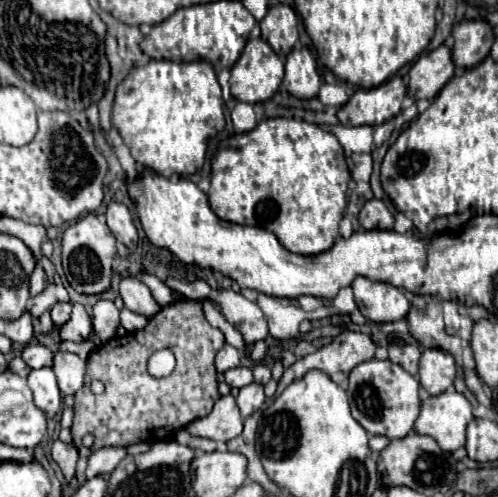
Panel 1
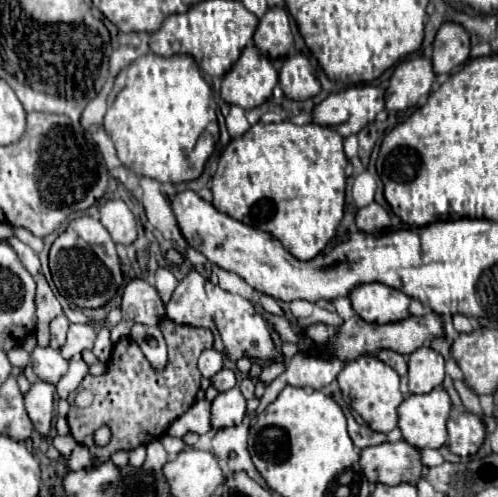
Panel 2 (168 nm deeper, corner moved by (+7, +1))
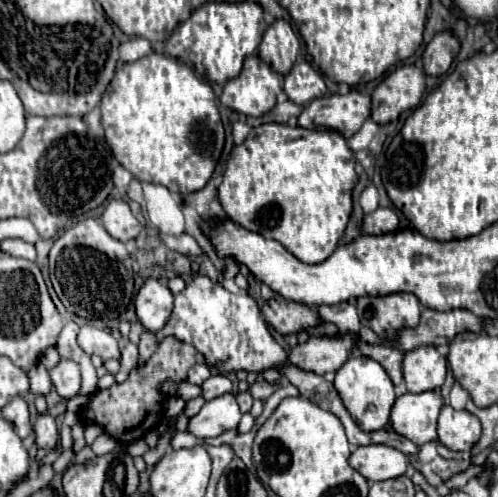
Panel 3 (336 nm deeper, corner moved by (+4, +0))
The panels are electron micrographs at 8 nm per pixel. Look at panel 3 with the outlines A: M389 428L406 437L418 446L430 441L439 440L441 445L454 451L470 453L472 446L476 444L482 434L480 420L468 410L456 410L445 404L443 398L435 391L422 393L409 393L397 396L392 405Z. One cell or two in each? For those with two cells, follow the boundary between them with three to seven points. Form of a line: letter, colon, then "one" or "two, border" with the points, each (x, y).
A: two, border (445, 404), (439, 410), (436, 420), (437, 439)

